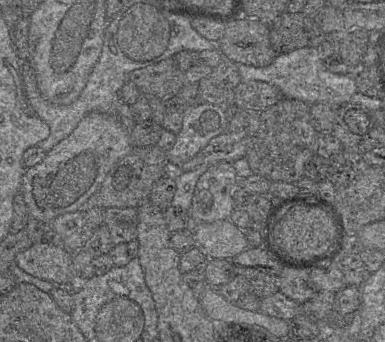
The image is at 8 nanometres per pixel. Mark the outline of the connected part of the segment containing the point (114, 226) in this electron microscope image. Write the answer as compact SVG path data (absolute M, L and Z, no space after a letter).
M134 207L106 208L104 225L109 229L114 245L137 239L138 216Z

